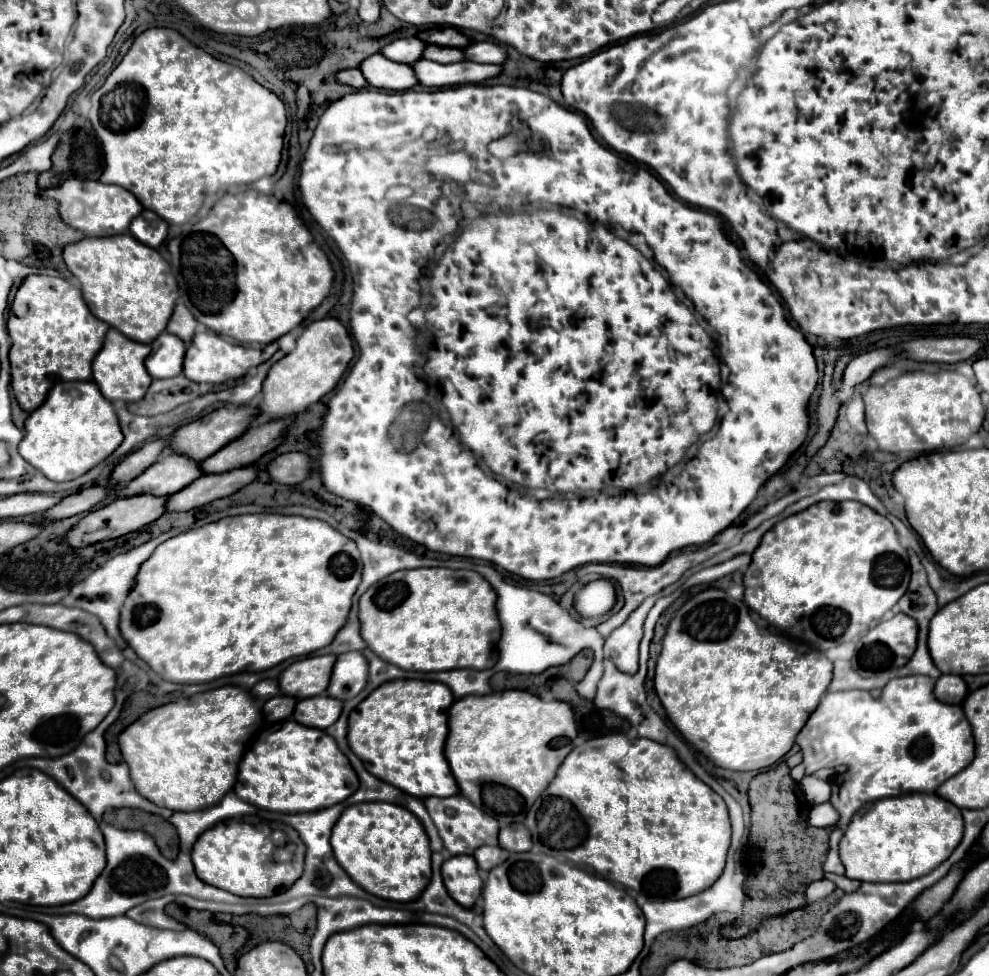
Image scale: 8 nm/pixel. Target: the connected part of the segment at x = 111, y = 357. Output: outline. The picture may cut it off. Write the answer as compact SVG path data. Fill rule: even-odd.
M110 328L106 334L106 342L102 346L102 350L96 354L94 362L92 362L92 372L94 372L94 382L98 384L100 392L104 398L112 400L124 400L124 402L138 402L140 398L144 398L152 378L144 368L144 358L150 354L150 346L148 344L140 344L140 342L132 342L130 338L124 338L124 334L120 334L118 330Z

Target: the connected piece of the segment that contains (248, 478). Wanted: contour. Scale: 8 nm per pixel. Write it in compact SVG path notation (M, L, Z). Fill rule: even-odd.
M246 466L238 470L230 470L224 474L204 474L178 490L176 494L168 496L168 510L166 512L186 512L198 506L204 506L212 500L226 498L232 492L240 490L242 486L250 484L256 478L256 466Z

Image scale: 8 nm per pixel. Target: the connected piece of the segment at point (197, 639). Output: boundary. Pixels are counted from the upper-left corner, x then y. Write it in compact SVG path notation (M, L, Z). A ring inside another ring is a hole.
M244 514L244 516L232 516L222 518L218 522L206 524L196 530L182 532L166 542L162 542L154 554L142 564L136 586L126 596L124 608L122 608L122 620L120 630L124 640L134 648L138 658L142 658L158 676L162 676L168 682L180 682L180 684L200 684L210 682L214 678L236 674L236 672L262 672L268 670L288 658L304 656L314 650L320 650L332 642L336 636L336 630L344 626L344 618L348 618L352 608L352 596L362 580L362 566L358 560L358 550L354 544L348 544L350 540L342 536L338 530L334 530L324 520L304 518L304 516L284 516L284 514Z

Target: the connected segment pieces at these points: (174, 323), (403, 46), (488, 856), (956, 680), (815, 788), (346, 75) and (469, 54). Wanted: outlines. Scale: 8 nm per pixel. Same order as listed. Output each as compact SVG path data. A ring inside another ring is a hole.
M176 304L174 306L174 314L166 326L166 332L170 334L176 334L178 338L184 340L184 344L190 344L192 338L194 338L194 332L196 332L196 318L190 314L190 310L184 306L184 304Z
M414 36L410 38L396 38L392 42L388 42L380 54L384 58L390 58L394 62L402 62L402 64L410 64L416 62L418 58L422 58L422 50L426 48L426 44Z
M480 846L480 850L476 850L472 856L476 858L478 866L488 872L488 870L500 866L500 862L506 862L510 852L504 850L502 846Z
M940 676L936 680L934 694L944 704L962 704L968 696L968 686L962 676Z
M804 776L800 780L800 788L806 794L808 802L812 802L812 804L822 804L822 802L830 800L830 784L824 780L818 780L814 776Z
M358 68L340 70L340 72L336 74L336 80L338 80L340 84L348 84L348 86L352 86L352 88L364 88L364 86L368 86Z
M494 42L468 44L466 48L462 48L462 52L464 52L466 60L480 62L480 64L502 64L506 58L506 52Z

